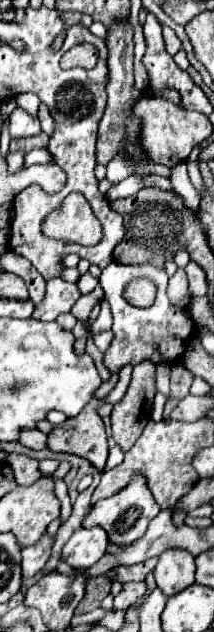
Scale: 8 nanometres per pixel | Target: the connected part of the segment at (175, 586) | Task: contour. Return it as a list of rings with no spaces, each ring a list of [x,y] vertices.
[[[166,549],[158,559],[154,577],[164,595],[176,595],[194,583],[194,557],[184,549]]]

